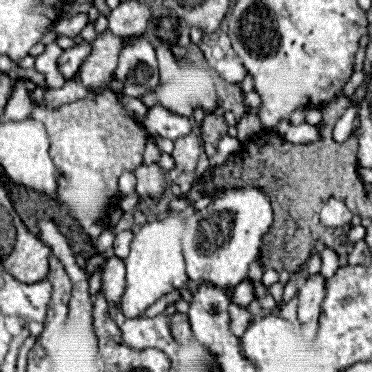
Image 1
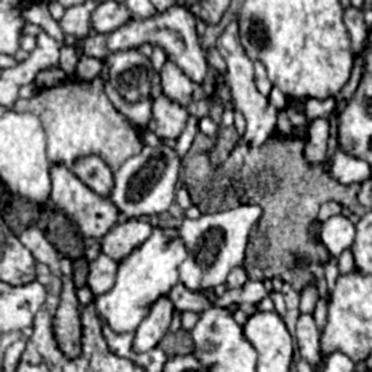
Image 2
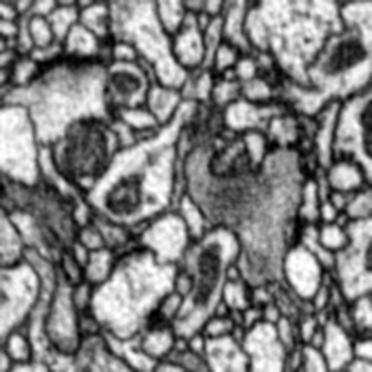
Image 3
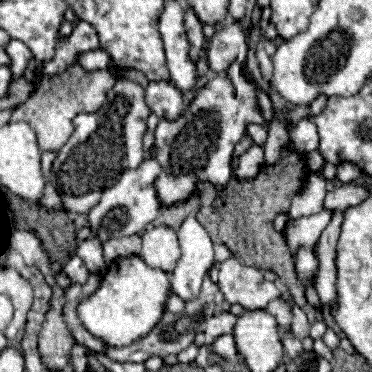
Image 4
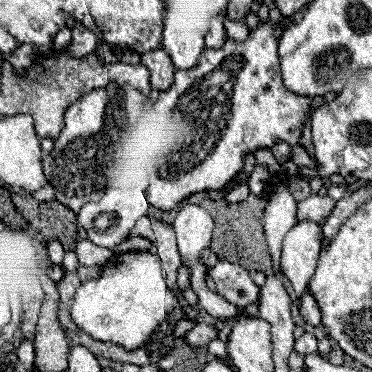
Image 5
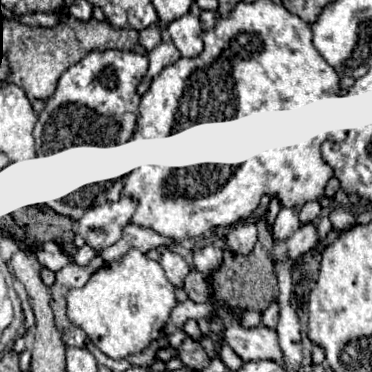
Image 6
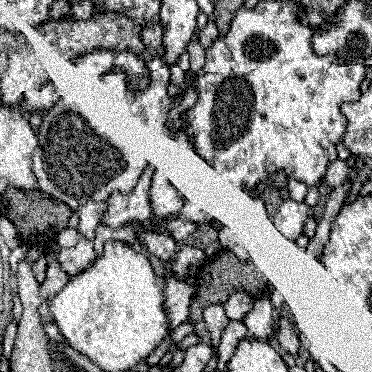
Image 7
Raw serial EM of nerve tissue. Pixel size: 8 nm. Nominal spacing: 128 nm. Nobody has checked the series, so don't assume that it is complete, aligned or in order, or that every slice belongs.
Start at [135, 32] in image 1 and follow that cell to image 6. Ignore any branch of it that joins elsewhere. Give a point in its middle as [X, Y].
[82, 10]

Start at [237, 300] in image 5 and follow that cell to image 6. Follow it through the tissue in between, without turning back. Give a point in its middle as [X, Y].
[192, 310]

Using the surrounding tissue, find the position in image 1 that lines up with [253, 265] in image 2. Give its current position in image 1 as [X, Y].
[255, 266]

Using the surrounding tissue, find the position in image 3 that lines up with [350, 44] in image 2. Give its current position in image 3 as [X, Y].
[360, 44]

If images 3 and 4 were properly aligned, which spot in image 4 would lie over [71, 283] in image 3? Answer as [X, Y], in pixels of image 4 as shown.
[73, 297]

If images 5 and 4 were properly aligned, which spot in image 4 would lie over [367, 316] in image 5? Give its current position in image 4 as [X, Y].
[370, 313]

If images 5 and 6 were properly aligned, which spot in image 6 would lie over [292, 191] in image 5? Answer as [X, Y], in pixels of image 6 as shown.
[299, 216]

